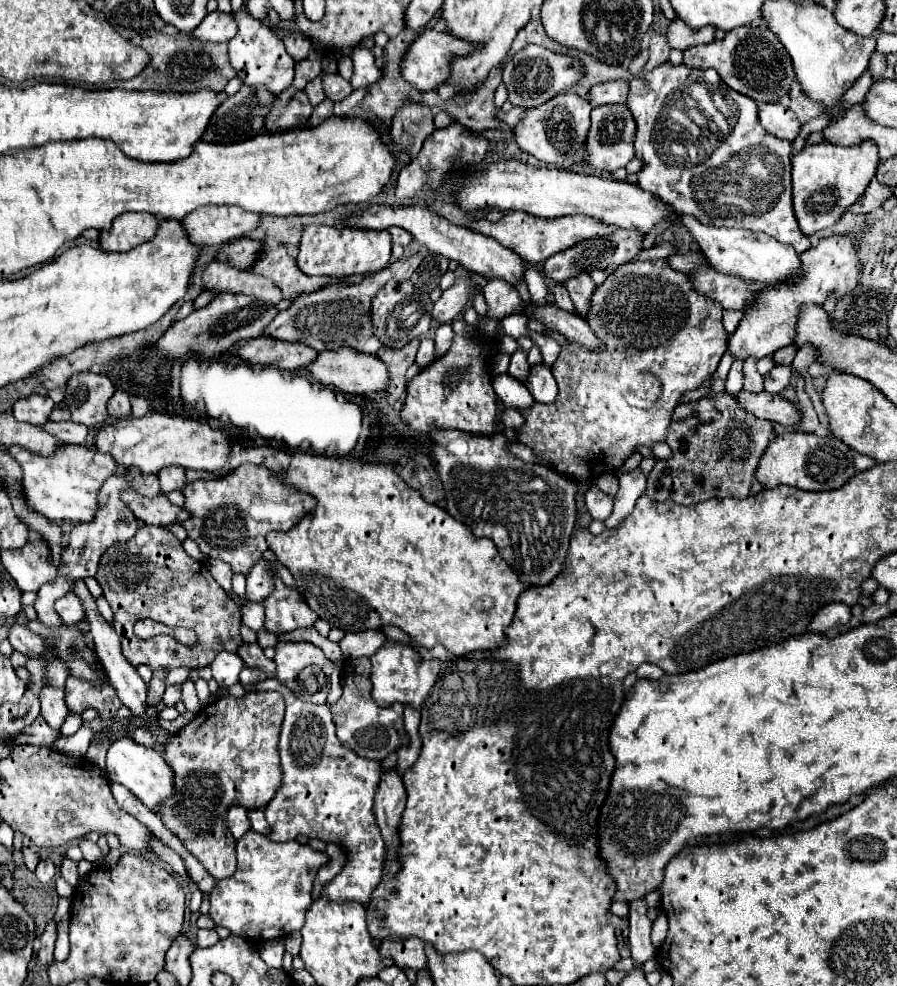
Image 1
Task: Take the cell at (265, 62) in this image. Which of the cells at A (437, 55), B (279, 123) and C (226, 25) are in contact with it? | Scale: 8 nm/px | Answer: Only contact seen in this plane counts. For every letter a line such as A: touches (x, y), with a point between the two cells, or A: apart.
A: apart
B: touches (282, 90)
C: touches (236, 28)

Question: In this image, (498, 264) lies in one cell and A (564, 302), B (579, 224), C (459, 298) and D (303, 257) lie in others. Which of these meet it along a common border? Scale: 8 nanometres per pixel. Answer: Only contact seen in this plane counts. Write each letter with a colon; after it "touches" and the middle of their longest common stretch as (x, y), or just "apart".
A: apart
B: touches (498, 241)
C: touches (480, 275)
D: touches (367, 228)

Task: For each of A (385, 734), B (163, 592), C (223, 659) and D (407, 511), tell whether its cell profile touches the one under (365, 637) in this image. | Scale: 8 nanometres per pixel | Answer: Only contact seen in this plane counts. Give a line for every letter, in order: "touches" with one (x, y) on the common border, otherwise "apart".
A: touches (357, 657)
B: apart
C: apart
D: touches (362, 630)

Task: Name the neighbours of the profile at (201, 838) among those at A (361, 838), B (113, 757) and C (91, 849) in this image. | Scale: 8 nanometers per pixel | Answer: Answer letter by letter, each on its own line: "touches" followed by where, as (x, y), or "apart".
A: touches (278, 736)
B: touches (174, 780)
C: apart

